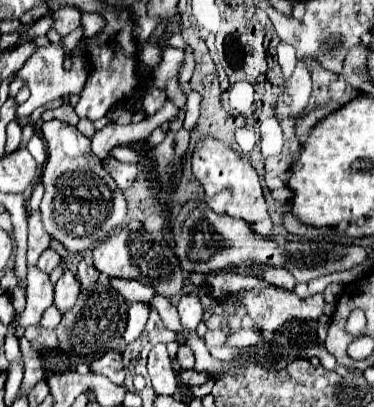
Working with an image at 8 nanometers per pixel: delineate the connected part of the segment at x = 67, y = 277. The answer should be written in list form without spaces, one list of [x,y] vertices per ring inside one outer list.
[[[65,270],[63,276],[55,284],[55,306],[61,312],[67,312],[79,298],[81,284],[75,280],[71,270]]]

